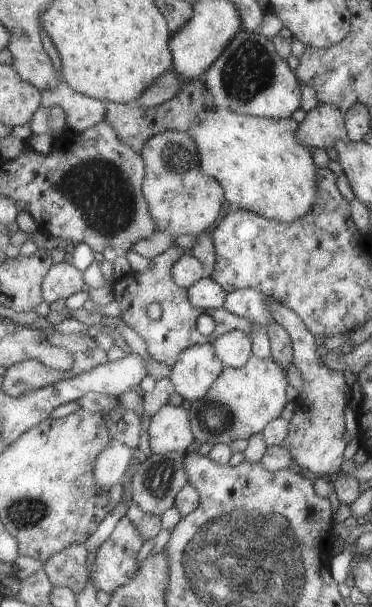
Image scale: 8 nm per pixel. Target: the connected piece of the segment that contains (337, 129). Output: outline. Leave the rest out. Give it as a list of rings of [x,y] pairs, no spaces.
[[[318,102],[305,113],[303,121],[295,130],[294,138],[309,149],[324,150],[333,148],[335,142],[349,141],[343,112],[332,104]]]

